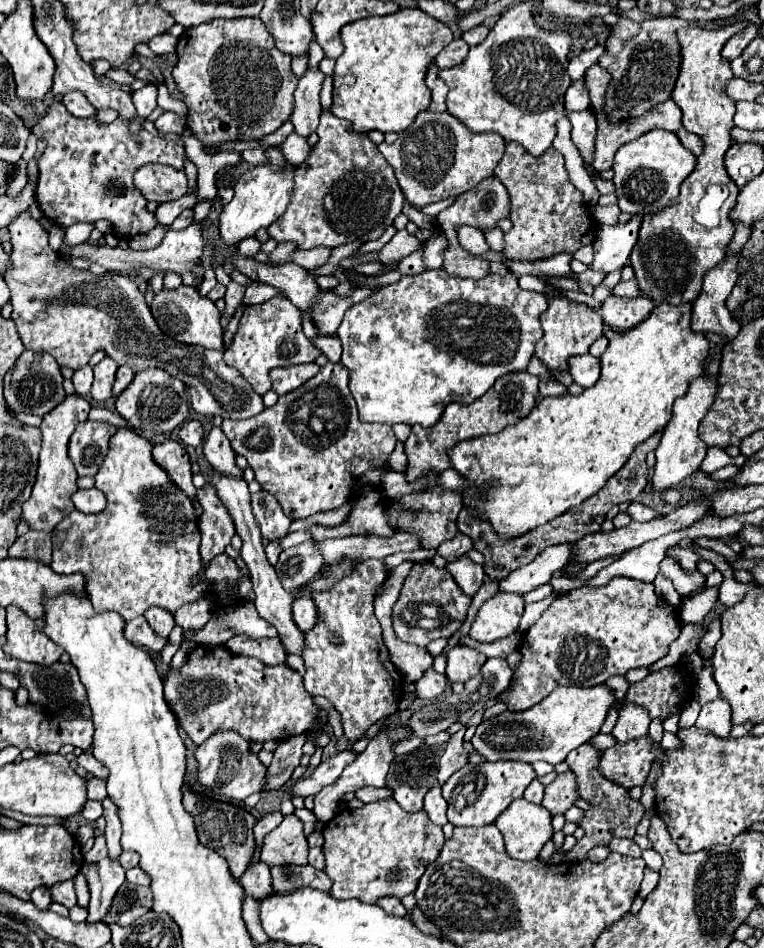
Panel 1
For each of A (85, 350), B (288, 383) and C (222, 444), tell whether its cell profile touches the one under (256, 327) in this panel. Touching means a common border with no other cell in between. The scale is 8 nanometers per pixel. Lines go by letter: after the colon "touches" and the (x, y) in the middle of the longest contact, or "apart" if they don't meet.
A: touches (241, 374)
B: touches (284, 366)
C: apart

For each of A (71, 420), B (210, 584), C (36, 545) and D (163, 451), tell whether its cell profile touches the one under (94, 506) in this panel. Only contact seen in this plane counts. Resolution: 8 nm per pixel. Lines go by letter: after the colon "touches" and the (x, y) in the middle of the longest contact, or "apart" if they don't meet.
A: touches (72, 500)
B: touches (99, 511)
C: apart
D: apart

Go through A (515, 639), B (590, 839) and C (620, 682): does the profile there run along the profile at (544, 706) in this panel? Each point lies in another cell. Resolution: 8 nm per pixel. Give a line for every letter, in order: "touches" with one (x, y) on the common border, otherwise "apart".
A: apart
B: touches (574, 749)
C: touches (612, 691)

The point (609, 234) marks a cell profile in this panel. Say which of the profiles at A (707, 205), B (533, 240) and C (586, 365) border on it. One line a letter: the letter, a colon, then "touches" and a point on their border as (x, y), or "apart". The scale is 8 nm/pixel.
A: touches (635, 243)
B: touches (595, 234)
C: apart

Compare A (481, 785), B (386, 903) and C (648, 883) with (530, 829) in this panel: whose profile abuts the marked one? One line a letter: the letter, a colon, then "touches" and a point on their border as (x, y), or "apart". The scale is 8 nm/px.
A: touches (507, 807)
B: apart
C: apart

